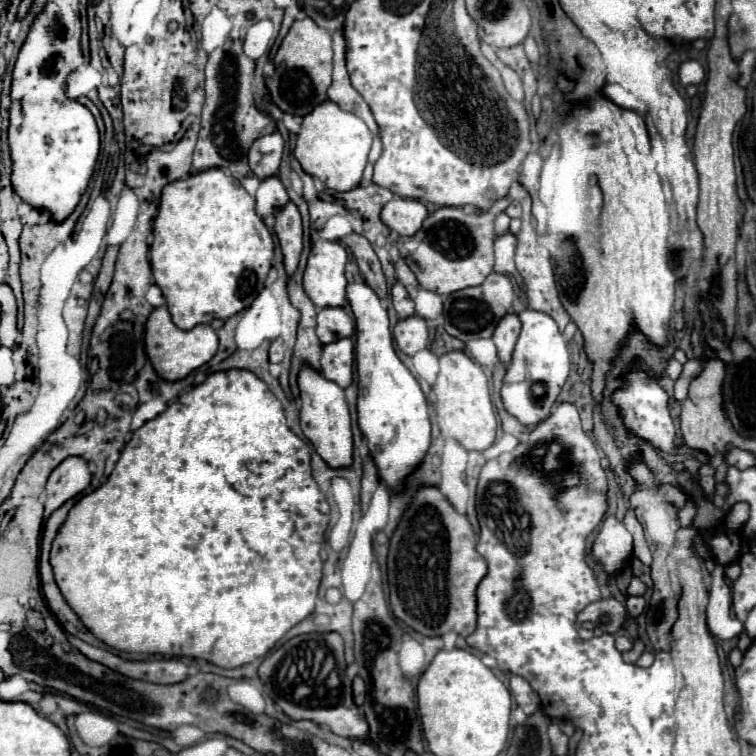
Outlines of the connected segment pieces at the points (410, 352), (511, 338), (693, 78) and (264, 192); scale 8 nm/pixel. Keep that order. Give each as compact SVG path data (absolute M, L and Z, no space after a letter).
M418 316L400 320L394 326L394 340L406 356L414 356L416 352L424 350L426 344L428 344L428 324L426 324L426 320L418 318Z
M506 314L494 330L492 340L498 348L498 358L500 358L502 364L508 364L510 358L512 358L512 350L514 350L516 340L518 340L520 326L522 326L522 322L520 322L518 314Z
M688 60L680 66L680 84L688 86L688 84L700 84L704 80L706 72L704 66L696 60Z
M278 176L264 178L260 182L260 188L256 192L256 212L260 216L272 214L276 208L284 206L286 202L288 202L288 194Z

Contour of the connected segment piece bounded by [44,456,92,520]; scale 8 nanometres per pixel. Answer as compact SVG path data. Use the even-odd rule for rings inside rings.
M72 456L72 458L66 458L60 466L56 466L46 484L44 520L48 520L50 514L56 508L60 508L64 502L84 492L90 486L90 478L92 476L90 476L88 464L82 458Z

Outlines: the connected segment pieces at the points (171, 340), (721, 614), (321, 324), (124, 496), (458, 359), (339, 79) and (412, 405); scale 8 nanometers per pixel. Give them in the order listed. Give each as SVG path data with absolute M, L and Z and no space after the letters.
M160 306L160 308L154 308L152 314L148 316L146 330L144 330L144 344L146 344L146 354L148 354L154 370L158 372L158 376L164 380L176 382L176 380L186 378L192 370L200 368L202 364L206 364L216 354L218 336L208 324L198 324L188 332L180 330L170 320L168 308Z
M716 564L712 572L710 602L708 602L706 616L708 616L710 632L720 640L730 640L744 630L742 622L730 616L730 606L732 606L732 594L728 584L724 582L724 566Z
M322 308L318 312L316 334L322 344L332 344L354 334L354 322L342 308Z
M226 370L210 374L206 382L182 394L160 416L146 422L132 434L132 440L124 446L120 460L108 480L92 494L82 496L68 512L64 526L52 544L50 564L54 568L56 584L60 586L62 596L78 614L78 618L98 640L106 642L116 651L138 652L152 658L160 654L165 658L190 656L208 660L220 668L238 668L266 657L274 648L291 639L292 626L314 614L322 580L320 548L324 544L328 520L330 506L314 482L310 470L310 448L286 426L280 400L252 372Z
M462 350L442 354L438 358L440 372L432 386L436 420L444 438L458 440L466 450L486 450L496 436L496 416L490 402L488 380L482 368Z
M336 30L334 32L334 80L332 86L328 88L328 98L336 102L342 110L348 110L356 116L360 116L370 132L378 136L378 124L374 122L374 116L364 102L364 98L354 90L350 84L348 72L346 72L346 42L344 42L344 32Z
M354 280L346 288L348 302L352 306L356 318L356 372L358 372L358 426L362 434L368 438L370 454L376 462L378 476L388 484L390 490L398 492L402 488L404 478L422 462L428 446L430 446L430 418L428 418L428 404L420 390L420 384L410 374L410 370L400 362L394 354L394 341L390 334L388 312L382 306L376 292L364 282Z

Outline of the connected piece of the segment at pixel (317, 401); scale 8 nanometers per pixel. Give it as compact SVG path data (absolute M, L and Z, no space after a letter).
M304 366L300 370L298 384L300 384L300 398L302 398L300 426L304 436L312 442L320 458L330 468L352 466L352 428L350 428L350 412L344 398L344 390L338 384L326 380L322 374L312 370L310 366Z

